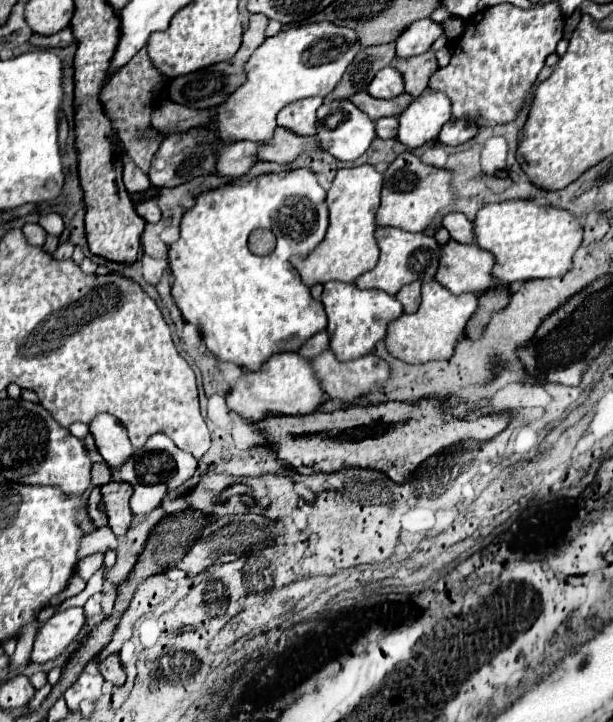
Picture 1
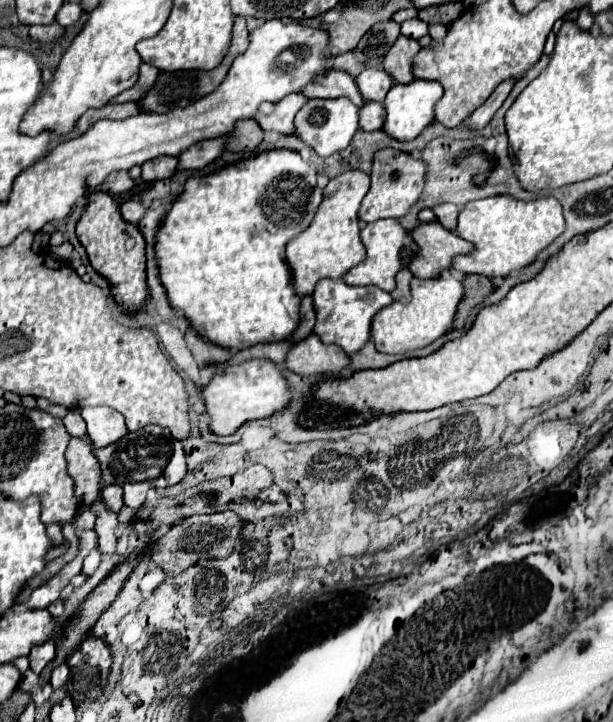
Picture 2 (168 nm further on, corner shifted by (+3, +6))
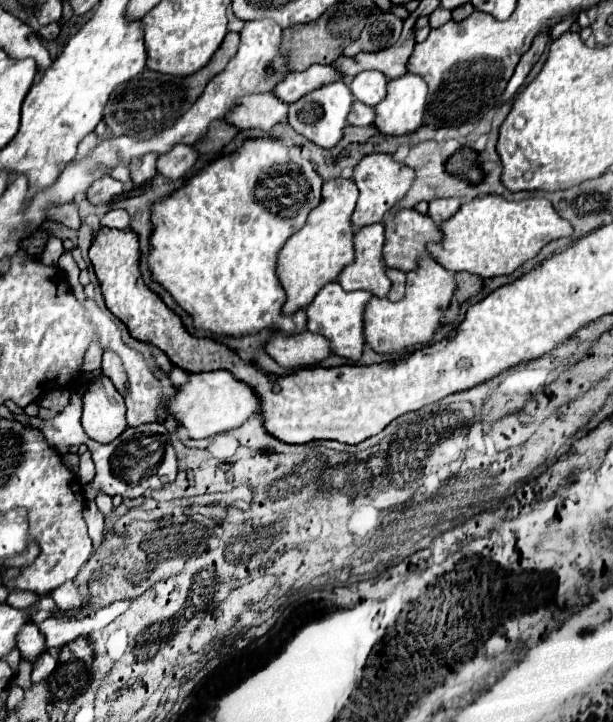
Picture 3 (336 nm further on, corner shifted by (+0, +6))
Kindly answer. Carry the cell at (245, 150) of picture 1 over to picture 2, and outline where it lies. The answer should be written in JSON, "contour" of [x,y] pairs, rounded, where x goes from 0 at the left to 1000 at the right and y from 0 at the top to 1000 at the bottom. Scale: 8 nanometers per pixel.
{"contour":[[[354,190],[305,204],[299,212],[292,212],[292,237],[331,234],[367,209],[364,201],[367,201],[367,190]]]}

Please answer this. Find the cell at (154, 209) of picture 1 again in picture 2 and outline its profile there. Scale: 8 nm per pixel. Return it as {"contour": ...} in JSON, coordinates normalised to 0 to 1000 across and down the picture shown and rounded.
{"contour":[[[204,278],[204,281],[194,287],[194,295],[197,295],[197,301],[201,301],[207,309],[223,312],[223,309],[230,306],[230,301],[237,298],[237,287],[230,284],[230,278]]]}

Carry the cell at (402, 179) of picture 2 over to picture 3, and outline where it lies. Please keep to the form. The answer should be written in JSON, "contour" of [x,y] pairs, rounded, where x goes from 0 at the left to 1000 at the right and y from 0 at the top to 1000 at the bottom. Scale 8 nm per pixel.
{"contour":[[[610,212],[610,215],[594,217],[581,229],[574,248],[587,262],[587,273],[584,273],[584,284],[577,289],[577,298],[574,298],[574,309],[581,314],[594,314],[594,312],[607,312],[607,309],[623,306],[626,295],[636,292],[666,267],[666,262],[672,259],[675,248],[679,248],[679,240],[672,231],[643,223],[643,217],[633,212]]]}

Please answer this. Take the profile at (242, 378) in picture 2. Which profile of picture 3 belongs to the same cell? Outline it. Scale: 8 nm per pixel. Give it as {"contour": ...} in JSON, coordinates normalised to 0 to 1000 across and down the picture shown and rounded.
{"contour":[[[356,511],[310,519],[310,528],[297,533],[277,553],[274,566],[294,583],[294,589],[310,597],[313,608],[339,608],[375,594],[388,594],[411,575],[424,572],[424,553],[405,530],[388,528],[369,511]]]}

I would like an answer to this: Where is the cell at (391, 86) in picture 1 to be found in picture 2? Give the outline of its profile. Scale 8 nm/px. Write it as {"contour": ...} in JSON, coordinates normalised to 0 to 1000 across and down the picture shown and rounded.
{"contour":[[[592,96],[592,101],[586,101],[579,107],[579,115],[589,126],[592,134],[599,134],[599,140],[625,140],[631,126],[641,118],[641,109],[635,101],[628,101],[625,96]]]}

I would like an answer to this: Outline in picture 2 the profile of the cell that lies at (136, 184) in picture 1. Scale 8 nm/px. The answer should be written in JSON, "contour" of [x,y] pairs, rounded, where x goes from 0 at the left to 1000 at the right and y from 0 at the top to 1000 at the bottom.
{"contour":[[[188,237],[188,240],[181,240],[181,242],[168,251],[168,256],[162,259],[162,265],[171,265],[171,267],[178,267],[178,270],[188,273],[188,270],[197,270],[197,267],[210,265],[217,256],[220,256],[220,253],[217,253],[217,248],[210,245],[207,237]]]}

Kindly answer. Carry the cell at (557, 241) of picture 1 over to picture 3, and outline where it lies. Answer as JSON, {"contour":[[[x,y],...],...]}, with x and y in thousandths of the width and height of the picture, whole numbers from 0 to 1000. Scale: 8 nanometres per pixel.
{"contour":[[[790,270],[757,281],[747,295],[718,314],[724,337],[701,339],[701,353],[731,375],[763,375],[783,384],[838,378],[852,364],[910,328],[933,328],[930,306],[917,303],[894,276],[825,278],[819,270]]]}

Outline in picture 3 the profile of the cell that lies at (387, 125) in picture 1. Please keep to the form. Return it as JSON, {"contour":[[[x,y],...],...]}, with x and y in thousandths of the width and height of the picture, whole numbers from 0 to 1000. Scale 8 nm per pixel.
{"contour":[[[577,140],[577,151],[571,154],[571,173],[584,173],[584,176],[597,176],[610,170],[610,148],[594,145]]]}

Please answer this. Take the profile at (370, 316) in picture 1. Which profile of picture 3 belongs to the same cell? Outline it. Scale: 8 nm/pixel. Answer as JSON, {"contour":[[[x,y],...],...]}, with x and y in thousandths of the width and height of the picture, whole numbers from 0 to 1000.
{"contour":[[[542,389],[522,400],[522,406],[512,411],[512,417],[502,422],[502,456],[509,461],[529,464],[538,475],[548,492],[564,494],[571,500],[584,500],[591,494],[594,483],[594,431],[597,420],[610,409],[604,403],[561,403],[555,392]]]}

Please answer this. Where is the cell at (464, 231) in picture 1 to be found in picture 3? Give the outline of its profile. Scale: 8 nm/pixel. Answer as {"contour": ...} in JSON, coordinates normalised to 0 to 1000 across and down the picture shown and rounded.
{"contour":[[[708,276],[701,278],[698,298],[711,312],[721,312],[734,301],[741,301],[747,289],[750,289],[750,276]]]}

